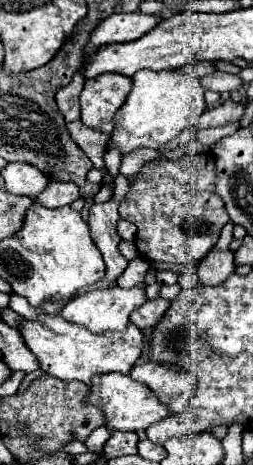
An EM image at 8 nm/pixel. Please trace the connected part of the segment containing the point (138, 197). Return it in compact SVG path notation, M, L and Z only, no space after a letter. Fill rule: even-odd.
M211 154L183 156L179 160L165 160L165 158L151 160L145 162L145 166L137 176L129 178L129 192L119 204L119 216L137 226L135 246L143 258L155 262L191 264L207 256L207 252L215 246L221 228L229 222L229 214L225 210L223 200L213 192L213 180L215 180L215 164Z

